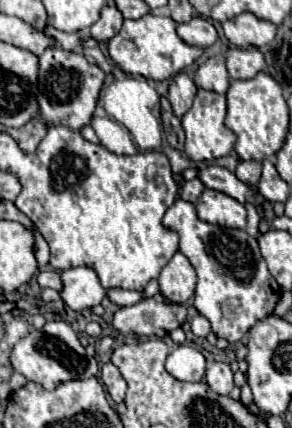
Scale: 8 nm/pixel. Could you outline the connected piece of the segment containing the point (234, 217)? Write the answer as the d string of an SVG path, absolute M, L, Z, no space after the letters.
M204 189L202 197L196 201L198 219L206 223L214 223L220 227L246 227L246 207L232 199L226 193Z

